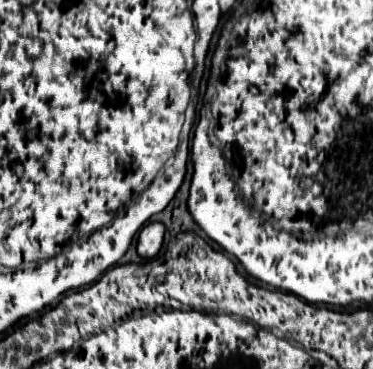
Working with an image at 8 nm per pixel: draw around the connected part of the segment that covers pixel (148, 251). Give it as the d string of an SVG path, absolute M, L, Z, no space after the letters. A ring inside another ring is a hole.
M154 221L154 223L144 225L144 229L138 235L138 245L136 245L138 255L144 259L154 257L162 247L162 239L164 239L164 225L162 223Z

